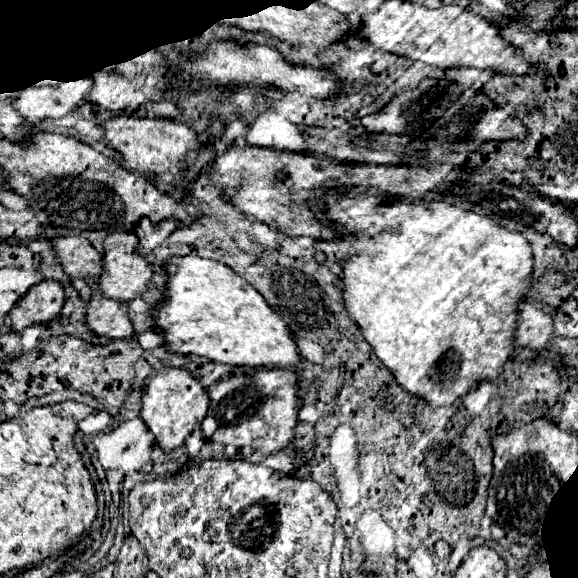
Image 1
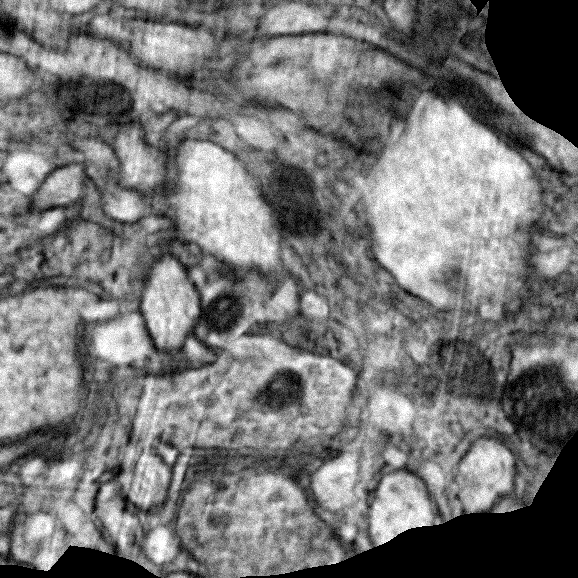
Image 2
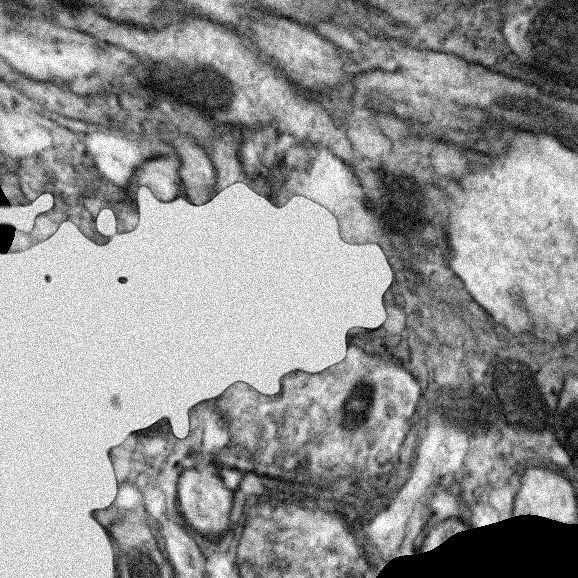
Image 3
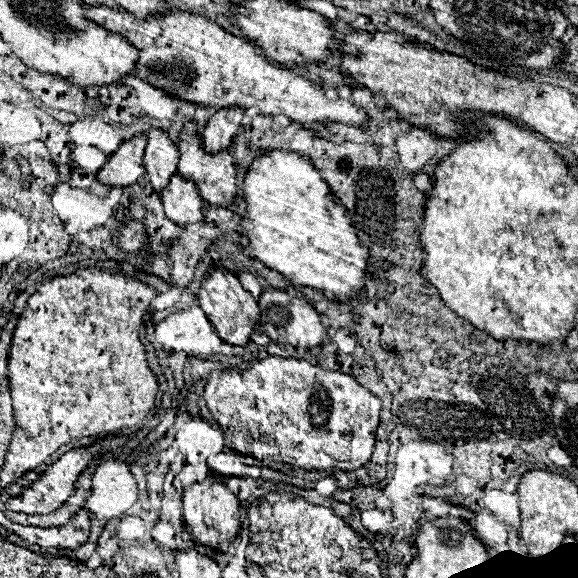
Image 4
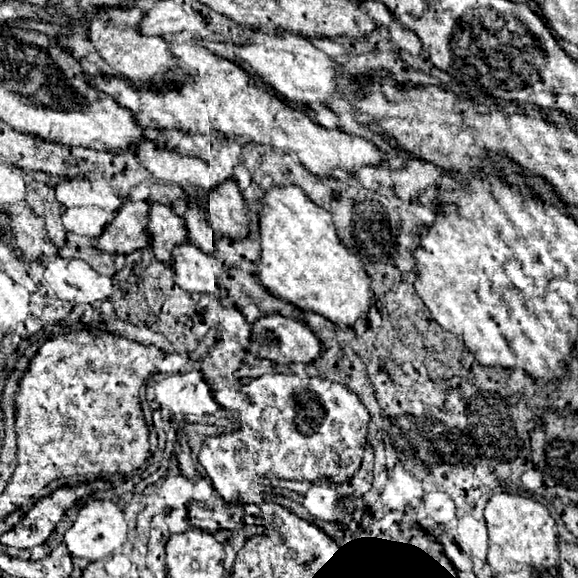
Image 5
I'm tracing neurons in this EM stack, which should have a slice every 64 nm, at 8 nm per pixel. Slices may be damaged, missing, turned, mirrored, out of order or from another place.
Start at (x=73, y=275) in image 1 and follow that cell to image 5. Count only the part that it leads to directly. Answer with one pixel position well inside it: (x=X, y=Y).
(x=166, y=230)

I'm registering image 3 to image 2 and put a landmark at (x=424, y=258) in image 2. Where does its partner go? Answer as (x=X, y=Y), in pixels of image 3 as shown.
(x=492, y=266)

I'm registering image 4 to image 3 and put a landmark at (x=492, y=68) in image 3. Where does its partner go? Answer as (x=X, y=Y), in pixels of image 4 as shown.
(x=429, y=44)

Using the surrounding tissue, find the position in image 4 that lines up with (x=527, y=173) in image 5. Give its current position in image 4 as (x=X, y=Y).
(x=534, y=140)

